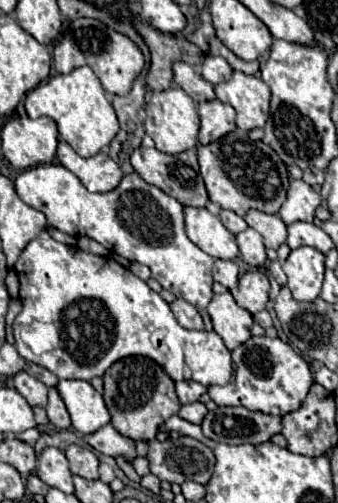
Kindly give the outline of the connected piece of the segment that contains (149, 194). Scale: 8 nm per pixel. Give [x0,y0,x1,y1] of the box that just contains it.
[16,163,214,307]

